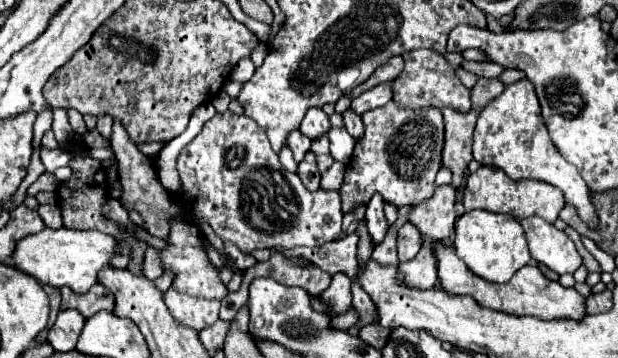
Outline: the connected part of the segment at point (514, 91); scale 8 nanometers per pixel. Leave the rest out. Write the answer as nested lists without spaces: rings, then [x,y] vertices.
[[[520,80],[510,84],[502,96],[490,100],[486,108],[480,112],[476,130],[474,130],[474,160],[482,166],[498,166],[502,168],[512,180],[522,178],[534,178],[548,182],[552,186],[558,186],[564,192],[566,204],[574,206],[578,210],[578,216],[584,224],[588,224],[590,230],[600,228],[598,212],[592,204],[592,192],[578,174],[578,170],[566,162],[558,150],[554,148],[546,124],[540,116],[540,104],[538,96],[534,92],[534,84],[530,80]]]

